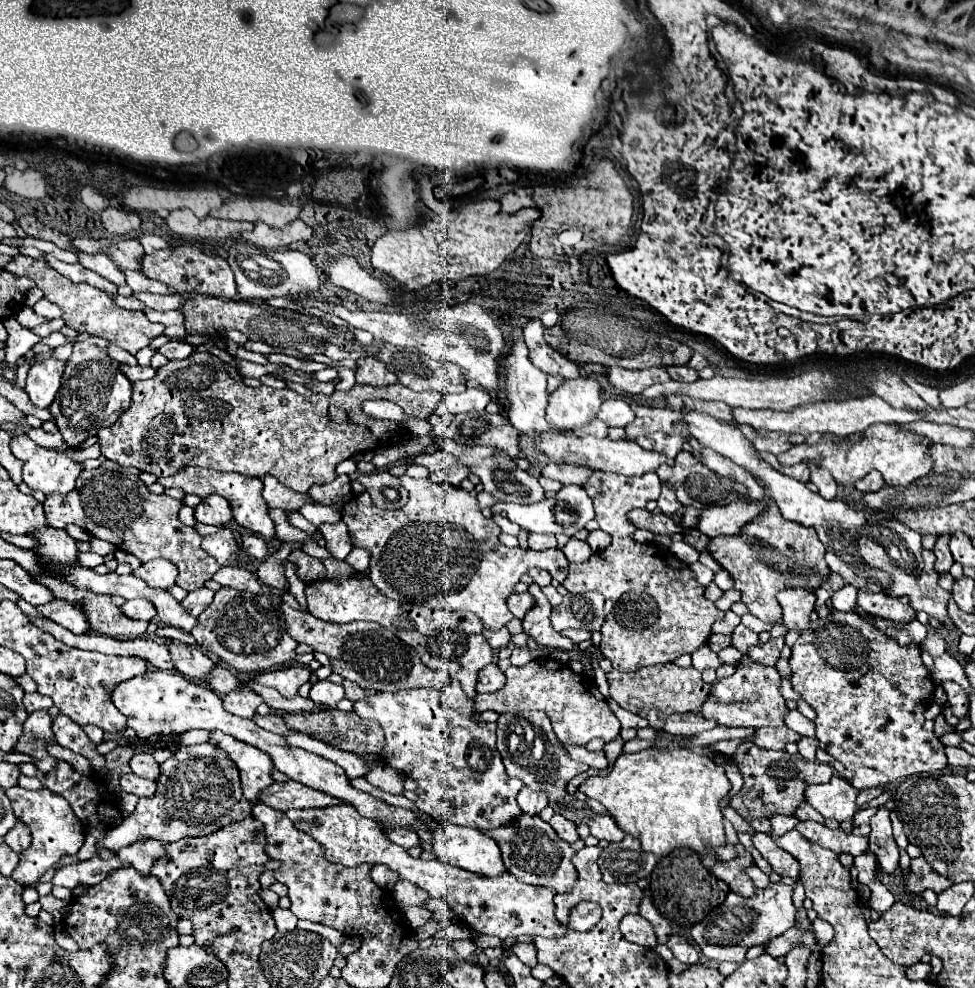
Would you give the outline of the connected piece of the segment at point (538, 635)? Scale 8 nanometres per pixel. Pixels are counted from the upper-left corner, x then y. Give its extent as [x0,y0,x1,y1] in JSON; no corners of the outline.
[523,585,575,651]

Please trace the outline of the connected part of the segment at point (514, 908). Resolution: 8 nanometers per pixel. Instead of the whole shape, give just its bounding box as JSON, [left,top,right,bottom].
[285,805,565,939]

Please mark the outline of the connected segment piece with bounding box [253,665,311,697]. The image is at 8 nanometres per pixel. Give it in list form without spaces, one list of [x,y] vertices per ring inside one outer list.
[[[293,665],[293,667],[269,671],[269,673],[257,673],[253,677],[253,681],[261,683],[261,685],[275,687],[283,697],[291,697],[291,695],[297,695],[299,687],[305,681],[309,681],[309,675],[311,675],[309,667],[305,667],[305,665]]]

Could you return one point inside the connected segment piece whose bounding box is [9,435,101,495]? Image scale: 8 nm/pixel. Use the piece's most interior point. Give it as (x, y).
(50, 471)

